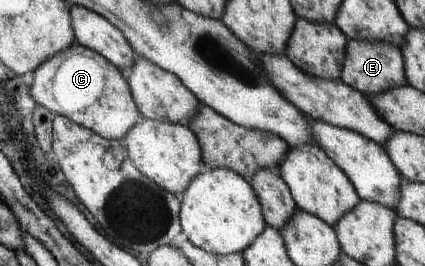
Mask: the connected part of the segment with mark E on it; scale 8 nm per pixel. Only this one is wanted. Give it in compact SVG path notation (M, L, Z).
M349 39L348 50L345 52L345 66L340 79L366 95L377 95L403 87L408 85L404 54L398 46L387 42Z

